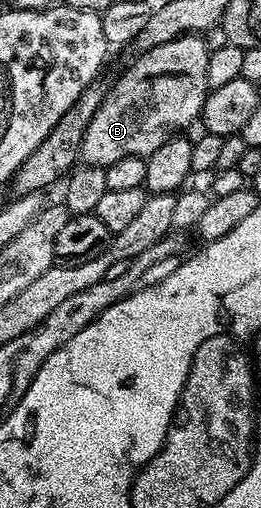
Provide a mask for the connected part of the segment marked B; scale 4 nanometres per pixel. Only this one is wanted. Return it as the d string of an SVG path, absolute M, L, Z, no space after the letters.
M186 34L184 38L167 40L159 48L138 53L138 58L129 66L129 71L114 86L108 87L103 104L91 116L91 124L83 136L80 161L87 166L106 167L123 160L123 156L148 158L155 148L160 148L167 139L185 132L192 122L196 123L201 116L205 95L209 93L207 84L207 60L209 50L205 47L204 37Z

